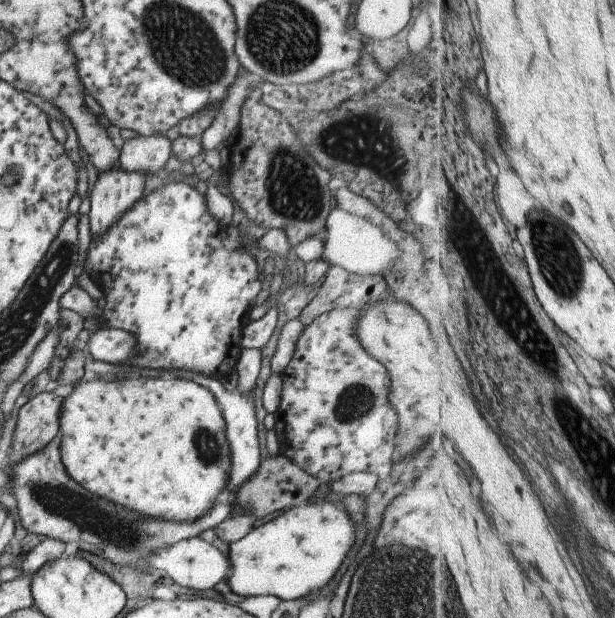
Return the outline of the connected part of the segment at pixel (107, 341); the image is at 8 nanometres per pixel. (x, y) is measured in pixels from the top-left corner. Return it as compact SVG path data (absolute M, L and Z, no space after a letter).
M106 325L92 334L90 339L86 350L89 358L93 360L121 365L137 353L135 339L124 329Z

